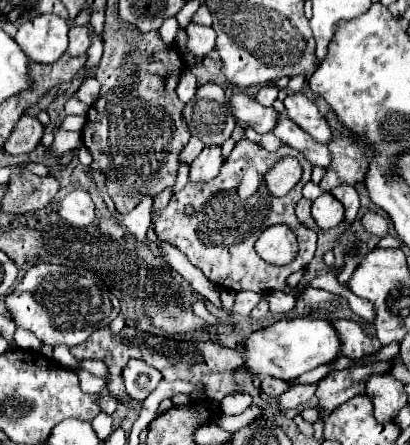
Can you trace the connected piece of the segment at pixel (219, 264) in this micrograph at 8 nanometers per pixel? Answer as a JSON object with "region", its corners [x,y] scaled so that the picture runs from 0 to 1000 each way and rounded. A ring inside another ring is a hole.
{"region":[[[585,312],[561,353],[546,362],[532,398],[493,411],[468,411],[459,416],[463,425],[449,420],[449,438],[424,438],[390,479],[371,474],[376,519],[385,537],[429,551],[463,582],[463,591],[532,645],[566,654],[620,654],[634,663],[649,663],[654,654],[727,663],[722,645],[698,640],[698,622],[756,591],[771,564],[771,519],[741,510],[717,479],[717,465],[737,443],[737,420],[756,407],[756,389],[761,371],[741,353],[727,353],[727,339],[707,335],[702,326],[688,326],[678,344],[654,344],[624,321]],[[688,353],[727,357],[741,384],[732,411],[702,438],[673,443],[654,429],[644,398],[659,384],[663,366]],[[454,461],[473,465],[473,483],[454,483]],[[673,501],[698,501],[727,533],[727,573],[693,600],[639,587],[620,560],[634,524]]]}

